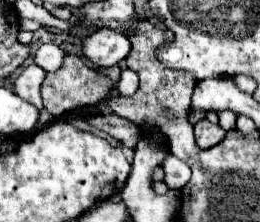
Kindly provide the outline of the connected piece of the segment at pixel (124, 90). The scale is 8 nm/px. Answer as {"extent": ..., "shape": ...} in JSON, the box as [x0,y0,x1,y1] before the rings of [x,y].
{"extent":[116,68,138,96],"shape":[[[126,68],[126,70],[122,72],[118,84],[116,84],[116,92],[118,92],[120,96],[130,96],[130,94],[134,94],[136,90],[138,90],[138,74]]]}

